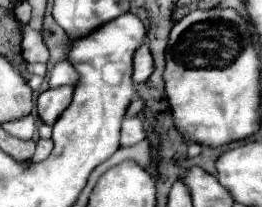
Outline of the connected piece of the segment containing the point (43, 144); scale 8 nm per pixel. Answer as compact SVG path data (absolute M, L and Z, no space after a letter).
M38 139L38 143L36 143L36 153L34 153L32 161L34 161L34 163L36 163L36 161L42 161L42 159L46 159L50 153L52 153L52 139Z

